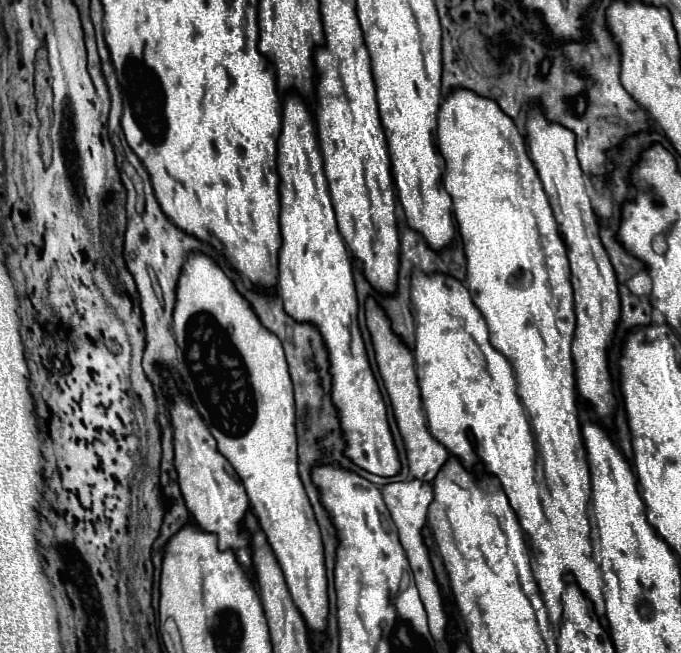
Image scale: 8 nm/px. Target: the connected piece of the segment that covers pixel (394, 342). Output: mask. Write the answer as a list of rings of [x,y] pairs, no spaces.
[[[373,298],[367,300],[365,310],[367,310],[367,326],[369,326],[369,332],[371,332],[371,338],[373,338],[379,372],[383,376],[387,394],[391,398],[391,406],[393,406],[393,412],[395,412],[397,424],[399,424],[399,432],[401,432],[401,436],[405,440],[407,460],[409,460],[409,472],[411,472],[413,478],[431,484],[435,480],[435,476],[439,474],[439,470],[449,460],[449,452],[427,430],[425,414],[421,410],[421,394],[419,394],[419,386],[417,386],[417,376],[415,376],[415,366],[413,366],[413,354],[391,332],[389,320],[385,318],[383,310],[375,304]]]

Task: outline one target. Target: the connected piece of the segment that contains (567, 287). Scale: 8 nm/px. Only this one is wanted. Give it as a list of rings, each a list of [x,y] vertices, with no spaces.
[[[455,92],[455,96],[449,96],[439,110],[439,128],[437,128],[437,144],[439,144],[439,152],[445,158],[445,176],[443,176],[443,186],[449,192],[451,200],[453,200],[453,208],[455,208],[455,218],[457,218],[457,226],[459,226],[459,234],[465,246],[465,256],[467,256],[467,286],[473,298],[473,304],[481,310],[487,326],[489,326],[489,340],[491,344],[511,362],[515,372],[517,382],[517,394],[521,398],[521,402],[525,407],[531,431],[535,438],[535,447],[537,452],[537,460],[541,460],[543,464],[543,478],[547,480],[547,488],[555,500],[555,504],[559,506],[559,510],[563,510],[577,532],[583,534],[583,538],[591,540],[591,522],[587,516],[587,506],[591,500],[591,476],[589,476],[589,464],[587,464],[587,452],[583,446],[583,436],[581,436],[581,426],[579,426],[579,418],[577,418],[577,392],[575,392],[575,368],[573,368],[573,356],[571,356],[571,342],[573,342],[573,334],[575,334],[575,302],[573,302],[573,288],[569,282],[569,260],[567,260],[567,248],[559,236],[557,230],[557,222],[553,218],[547,194],[543,190],[543,184],[539,180],[539,174],[533,166],[533,162],[529,160],[527,152],[525,152],[525,140],[521,136],[521,132],[517,130],[515,122],[505,116],[501,112],[501,108],[493,102],[493,100],[483,100],[481,96],[475,96],[475,92]]]

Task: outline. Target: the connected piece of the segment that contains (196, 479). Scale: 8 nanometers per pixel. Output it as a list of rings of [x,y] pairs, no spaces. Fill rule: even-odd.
[[[179,392],[179,400],[171,404],[171,424],[175,440],[175,468],[179,474],[179,486],[185,504],[199,524],[201,530],[211,532],[219,540],[219,550],[233,550],[237,562],[247,574],[253,572],[251,564],[251,532],[243,528],[243,516],[249,512],[249,498],[239,480],[237,472],[231,468],[229,460],[217,450],[217,442],[207,430],[205,422],[189,400]]]

